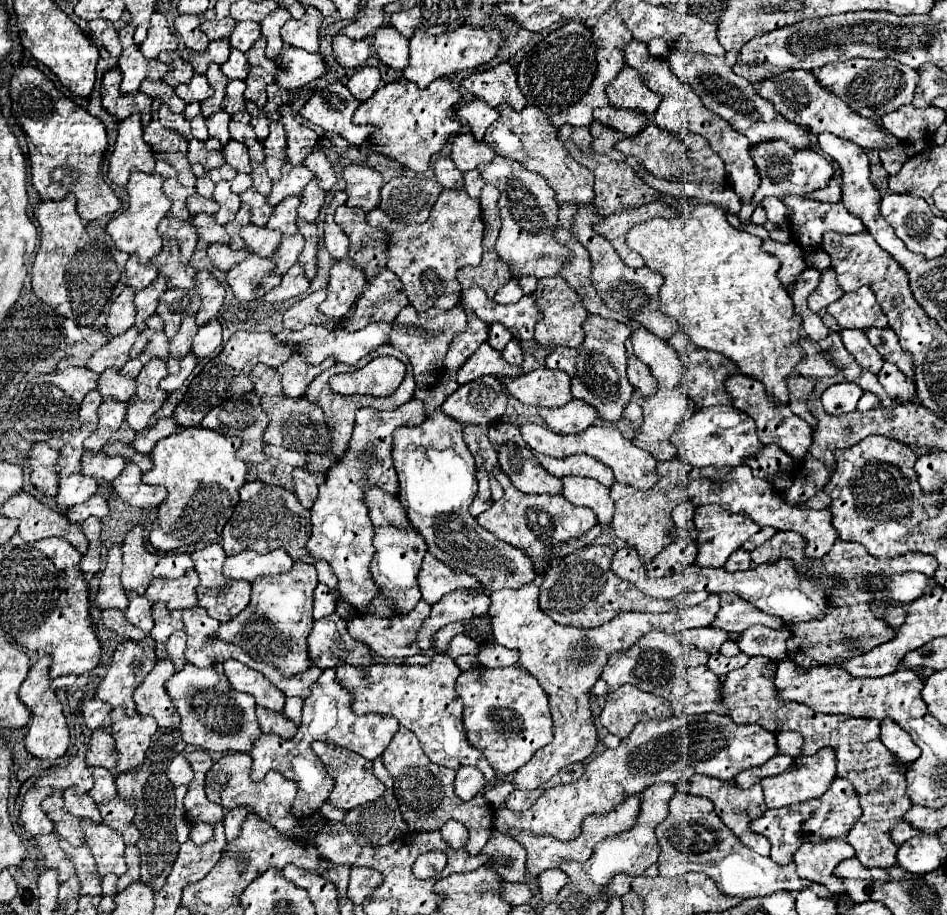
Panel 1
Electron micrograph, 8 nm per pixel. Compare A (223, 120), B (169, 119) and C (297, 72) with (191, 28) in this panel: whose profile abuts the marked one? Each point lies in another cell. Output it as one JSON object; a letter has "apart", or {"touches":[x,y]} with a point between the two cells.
{"A":"apart","B":"apart","C":"apart"}

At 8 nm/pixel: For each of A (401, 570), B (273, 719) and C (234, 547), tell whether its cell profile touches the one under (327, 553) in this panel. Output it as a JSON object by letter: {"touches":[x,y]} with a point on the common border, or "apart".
{"A":{"touches":[370,571]},"B":"apart","C":{"touches":[309,538]}}

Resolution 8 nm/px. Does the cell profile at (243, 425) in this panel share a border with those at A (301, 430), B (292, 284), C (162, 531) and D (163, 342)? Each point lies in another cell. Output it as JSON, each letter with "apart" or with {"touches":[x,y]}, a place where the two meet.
{"A":{"touches":[265,412]},"B":"apart","C":{"touches":[229,435]},"D":"apart"}

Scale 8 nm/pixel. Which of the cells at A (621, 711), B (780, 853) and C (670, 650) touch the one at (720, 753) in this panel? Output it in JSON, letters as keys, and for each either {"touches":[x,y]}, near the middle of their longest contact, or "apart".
{"A":{"touches":[646,720]},"B":"apart","C":{"touches":[699,713]}}

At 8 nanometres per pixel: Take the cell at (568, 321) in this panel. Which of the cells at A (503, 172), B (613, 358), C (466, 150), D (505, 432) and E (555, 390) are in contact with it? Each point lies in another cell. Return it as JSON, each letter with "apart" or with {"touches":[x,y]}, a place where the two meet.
{"A":{"touches":[548,276]},"B":{"touches":[583,339]},"C":"apart","D":"apart","E":"apart"}

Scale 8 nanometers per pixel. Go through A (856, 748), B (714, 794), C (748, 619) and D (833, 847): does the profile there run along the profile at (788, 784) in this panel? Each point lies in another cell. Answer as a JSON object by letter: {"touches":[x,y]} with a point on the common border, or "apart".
{"A":{"touches":[821,749]},"B":{"touches":[763,799]},"C":"apart","D":"apart"}

